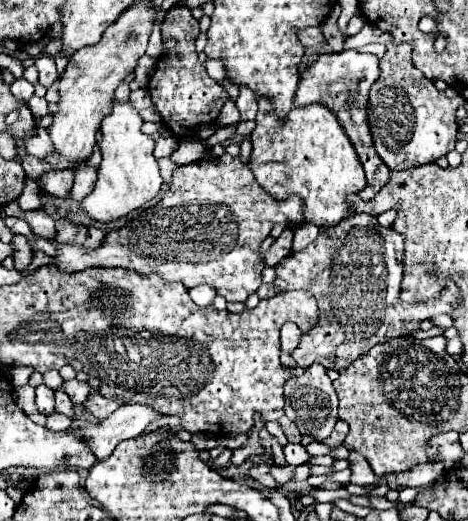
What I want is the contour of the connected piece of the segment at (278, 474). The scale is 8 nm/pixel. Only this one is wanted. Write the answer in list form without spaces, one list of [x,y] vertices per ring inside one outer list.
[[[271,465],[271,475],[273,475],[273,479],[275,479],[277,483],[285,485],[285,483],[291,479],[291,475],[293,475],[293,467],[291,467],[291,465],[283,465],[283,467]]]

